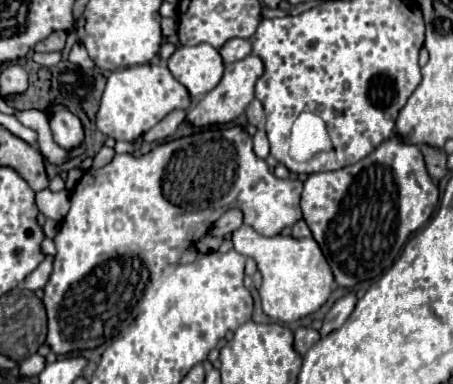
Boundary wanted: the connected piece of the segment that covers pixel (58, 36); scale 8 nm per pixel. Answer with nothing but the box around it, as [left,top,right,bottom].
[34,31,66,51]

